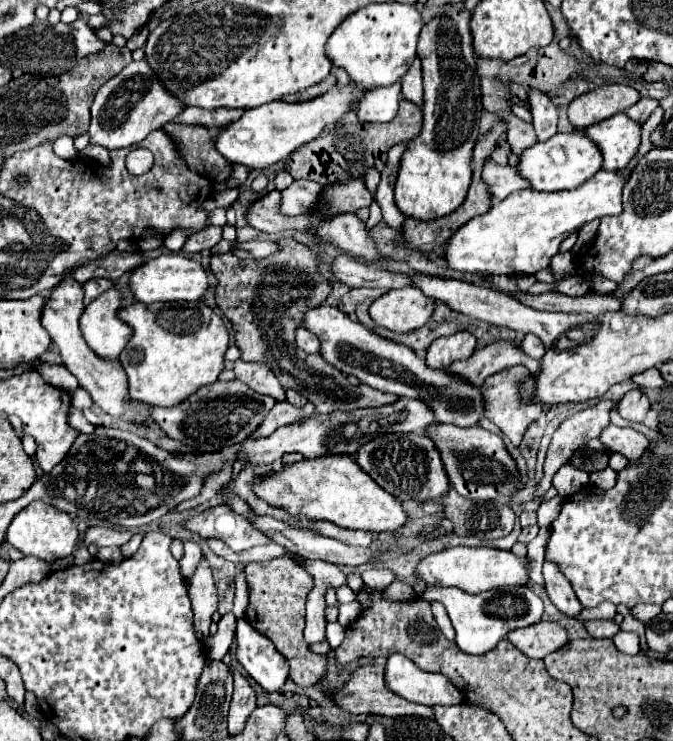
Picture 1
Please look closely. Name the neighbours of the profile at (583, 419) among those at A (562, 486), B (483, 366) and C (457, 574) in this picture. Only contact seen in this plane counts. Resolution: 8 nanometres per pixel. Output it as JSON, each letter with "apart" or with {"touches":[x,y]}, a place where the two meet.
{"A":{"touches":[556,472]},"B":"apart","C":"apart"}

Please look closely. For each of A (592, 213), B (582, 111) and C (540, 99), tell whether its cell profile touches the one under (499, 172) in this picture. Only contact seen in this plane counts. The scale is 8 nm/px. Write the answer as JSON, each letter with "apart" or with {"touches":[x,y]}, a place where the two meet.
{"A":{"touches":[510,193]},"B":"apart","C":"apart"}

